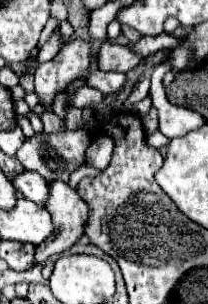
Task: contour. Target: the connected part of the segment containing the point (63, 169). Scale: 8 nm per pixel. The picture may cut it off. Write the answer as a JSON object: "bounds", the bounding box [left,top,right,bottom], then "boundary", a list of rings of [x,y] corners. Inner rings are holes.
{"bounds":[17,129,91,181],"boundary":[[[85,129],[79,131],[61,131],[61,133],[35,133],[27,137],[21,149],[17,151],[17,159],[29,171],[39,173],[45,181],[69,181],[69,175],[85,163],[85,149],[91,143],[91,135]]]}

